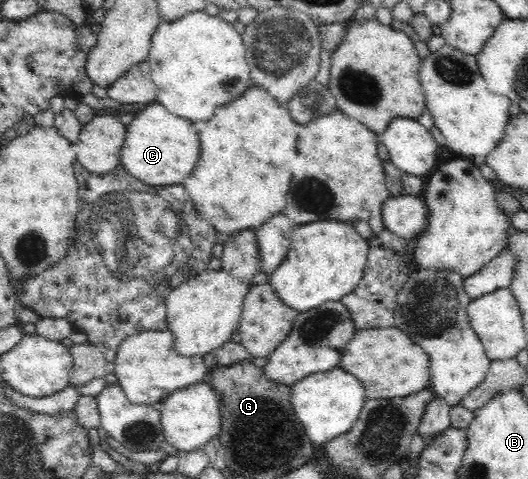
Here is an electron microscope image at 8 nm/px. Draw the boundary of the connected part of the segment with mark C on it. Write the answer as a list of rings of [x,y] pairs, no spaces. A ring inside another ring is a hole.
[[[156,101],[140,110],[127,124],[119,152],[121,167],[125,167],[135,179],[157,187],[181,184],[191,175],[198,157],[199,141],[191,133],[191,123],[175,117]]]

